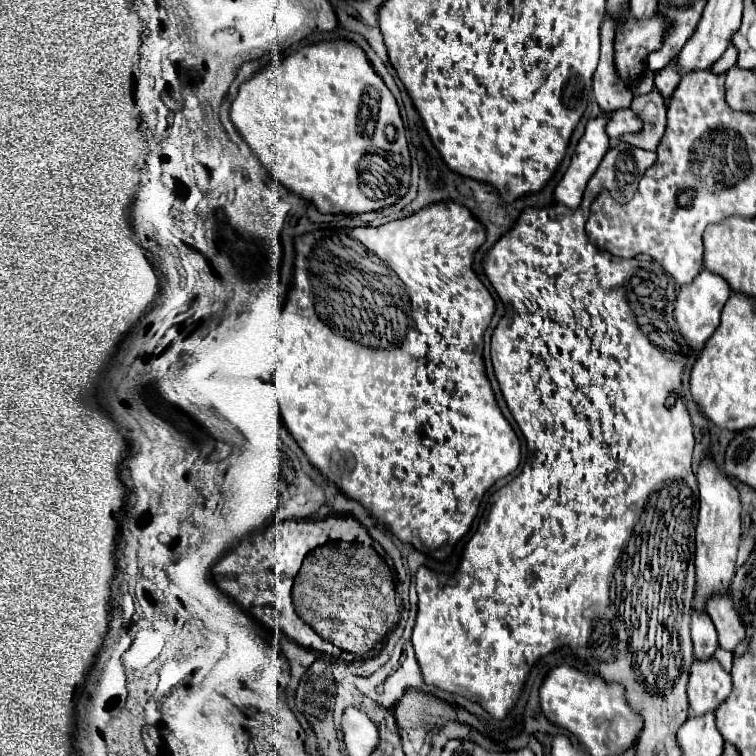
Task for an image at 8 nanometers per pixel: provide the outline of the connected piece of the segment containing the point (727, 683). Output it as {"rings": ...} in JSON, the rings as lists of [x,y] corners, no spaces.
{"rings":[[[695,659],[687,683],[691,715],[699,717],[715,711],[721,703],[727,701],[731,687],[731,675],[721,669],[717,659],[711,659],[711,663],[701,663],[699,659]]]}

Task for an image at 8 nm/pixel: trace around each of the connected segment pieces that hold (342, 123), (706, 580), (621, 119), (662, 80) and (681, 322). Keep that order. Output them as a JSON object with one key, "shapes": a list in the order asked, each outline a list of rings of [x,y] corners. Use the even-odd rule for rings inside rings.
{"shapes":[[[[337,39],[337,41],[321,41],[321,43],[315,43],[315,45],[307,45],[307,47],[299,49],[297,53],[289,55],[285,61],[255,73],[249,81],[245,81],[239,87],[239,95],[231,105],[231,121],[237,127],[237,131],[241,133],[241,137],[247,141],[251,151],[265,165],[265,169],[281,185],[285,185],[289,191],[293,191],[293,193],[301,195],[303,199],[311,201],[321,213],[367,213],[367,211],[377,211],[377,209],[383,209],[383,207],[389,207],[389,205],[397,203],[409,189],[411,157],[409,157],[409,149],[407,149],[403,119],[399,115],[399,105],[397,105],[393,93],[383,83],[383,79],[371,67],[365,51],[353,41]]],[[[711,459],[701,461],[697,469],[697,483],[701,493],[699,523],[697,523],[697,549],[695,549],[695,609],[705,611],[713,597],[727,597],[731,593],[731,581],[735,575],[737,547],[741,541],[741,501],[731,481],[717,469]]],[[[617,109],[609,113],[607,121],[607,135],[611,139],[619,139],[625,133],[635,133],[641,129],[641,119],[631,109]]],[[[669,63],[667,67],[663,67],[663,69],[655,75],[655,87],[659,87],[659,91],[661,91],[661,95],[665,97],[665,101],[669,101],[671,91],[679,85],[679,79],[681,79],[681,73],[679,73],[677,63]]],[[[701,271],[689,287],[679,289],[677,299],[675,299],[675,321],[681,331],[681,337],[693,351],[701,351],[705,341],[717,329],[721,309],[727,303],[729,295],[731,295],[731,289],[727,287],[727,283],[723,283],[723,279],[719,279],[719,275],[711,275],[709,271]]]]}

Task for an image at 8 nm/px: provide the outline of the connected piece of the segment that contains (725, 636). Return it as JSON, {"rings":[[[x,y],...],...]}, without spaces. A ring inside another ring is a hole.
{"rings":[[[723,599],[723,603],[711,603],[707,609],[707,615],[711,617],[717,633],[719,633],[719,645],[727,651],[735,651],[739,645],[745,643],[745,627],[733,609],[731,599]]]}

